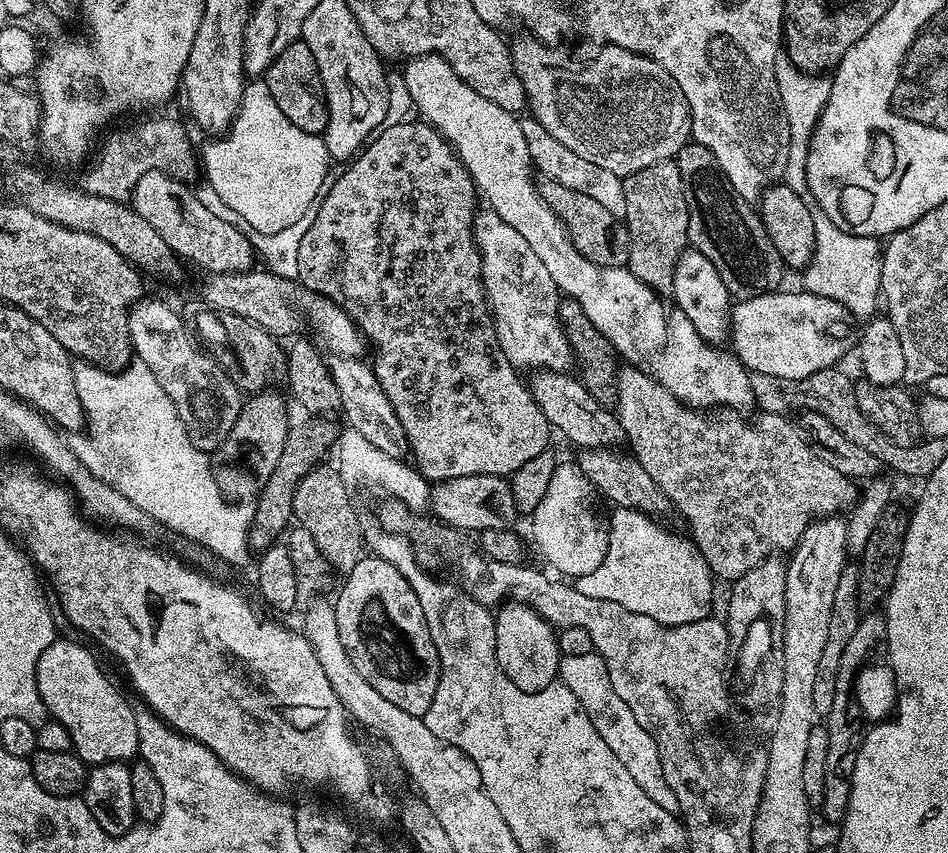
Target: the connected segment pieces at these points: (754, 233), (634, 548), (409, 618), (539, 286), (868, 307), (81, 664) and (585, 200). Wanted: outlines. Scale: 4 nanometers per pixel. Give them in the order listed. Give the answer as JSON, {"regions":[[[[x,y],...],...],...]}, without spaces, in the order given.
{"regions":[[[[689,142],[674,159],[682,174],[682,186],[686,194],[688,243],[702,254],[706,254],[710,262],[714,262],[718,274],[722,274],[722,283],[725,284],[729,297],[742,301],[777,291],[783,285],[780,283],[784,280],[786,269],[778,250],[774,250],[774,242],[770,242],[766,234],[764,224],[760,221],[759,211],[733,190],[730,182],[724,177],[723,170],[718,166],[714,154],[710,154],[706,146]]],[[[616,508],[613,513],[612,522],[607,525],[606,556],[596,570],[574,580],[577,590],[589,598],[618,602],[626,610],[644,614],[669,627],[682,626],[708,618],[713,611],[711,608],[714,577],[708,571],[707,562],[702,559],[695,547],[685,537],[684,541],[682,537],[667,532],[660,525],[663,523],[657,522],[653,517],[636,508]]],[[[361,555],[357,565],[343,577],[340,593],[334,596],[338,634],[358,674],[382,698],[410,714],[424,716],[430,702],[434,702],[434,690],[438,690],[440,681],[438,646],[430,638],[422,602],[418,602],[418,594],[414,594],[402,570],[383,555],[375,555]]],[[[480,210],[473,215],[472,237],[480,251],[480,281],[484,283],[484,298],[492,314],[500,349],[508,361],[517,370],[532,368],[545,372],[568,372],[573,367],[574,357],[558,318],[562,296],[538,254],[534,254],[526,238],[522,238],[514,226],[502,222],[502,218],[490,210]]],[[[813,207],[814,238],[816,239],[816,253],[812,256],[812,262],[803,269],[803,291],[830,298],[834,302],[840,302],[842,306],[857,321],[867,322],[873,319],[877,313],[876,304],[881,301],[880,291],[880,258],[882,244],[877,237],[859,236],[842,230],[822,209]]],[[[56,639],[53,644],[42,650],[42,658],[38,658],[36,681],[38,694],[44,703],[44,711],[51,719],[57,720],[66,730],[70,730],[72,751],[89,766],[98,764],[115,764],[128,762],[135,752],[141,751],[138,738],[137,709],[116,689],[116,684],[100,669],[93,649],[87,643],[79,644],[76,640]]],[[[541,179],[538,187],[540,196],[554,214],[564,223],[570,242],[590,262],[607,268],[625,267],[630,258],[630,234],[627,223],[621,217],[610,214],[595,198],[581,194],[579,190],[570,190],[570,186],[562,186],[562,182]]]]}

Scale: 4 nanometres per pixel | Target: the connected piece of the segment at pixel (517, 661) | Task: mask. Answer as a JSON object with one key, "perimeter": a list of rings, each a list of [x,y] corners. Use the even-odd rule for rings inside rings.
{"perimeter":[[[508,602],[495,613],[496,621],[496,657],[510,682],[527,692],[543,692],[546,686],[557,683],[562,668],[560,648],[556,644],[557,633],[553,627],[526,604]]]}

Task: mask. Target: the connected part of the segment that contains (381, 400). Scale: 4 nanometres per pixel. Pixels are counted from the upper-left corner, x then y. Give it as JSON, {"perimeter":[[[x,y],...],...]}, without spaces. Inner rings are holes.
{"perimeter":[[[337,356],[331,361],[330,371],[332,381],[340,395],[339,411],[344,411],[347,427],[353,428],[366,442],[378,446],[382,454],[400,458],[405,455],[408,448],[408,440],[404,436],[402,424],[398,422],[398,416],[392,403],[382,390],[382,386],[372,370],[371,363],[355,356]],[[404,452],[404,453],[403,453]]]}

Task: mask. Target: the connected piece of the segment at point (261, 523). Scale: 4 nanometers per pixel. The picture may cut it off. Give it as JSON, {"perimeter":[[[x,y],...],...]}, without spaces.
{"perimeter":[[[304,418],[300,425],[293,427],[286,438],[286,446],[282,450],[282,458],[278,458],[278,466],[274,466],[274,470],[270,474],[268,480],[263,481],[262,487],[259,489],[258,495],[254,500],[253,522],[249,528],[248,546],[252,550],[263,550],[269,548],[272,544],[277,543],[285,535],[286,529],[293,523],[292,503],[294,502],[295,488],[308,471],[316,465],[319,465],[324,455],[333,451],[338,435],[338,427],[332,421],[332,418]]]}

